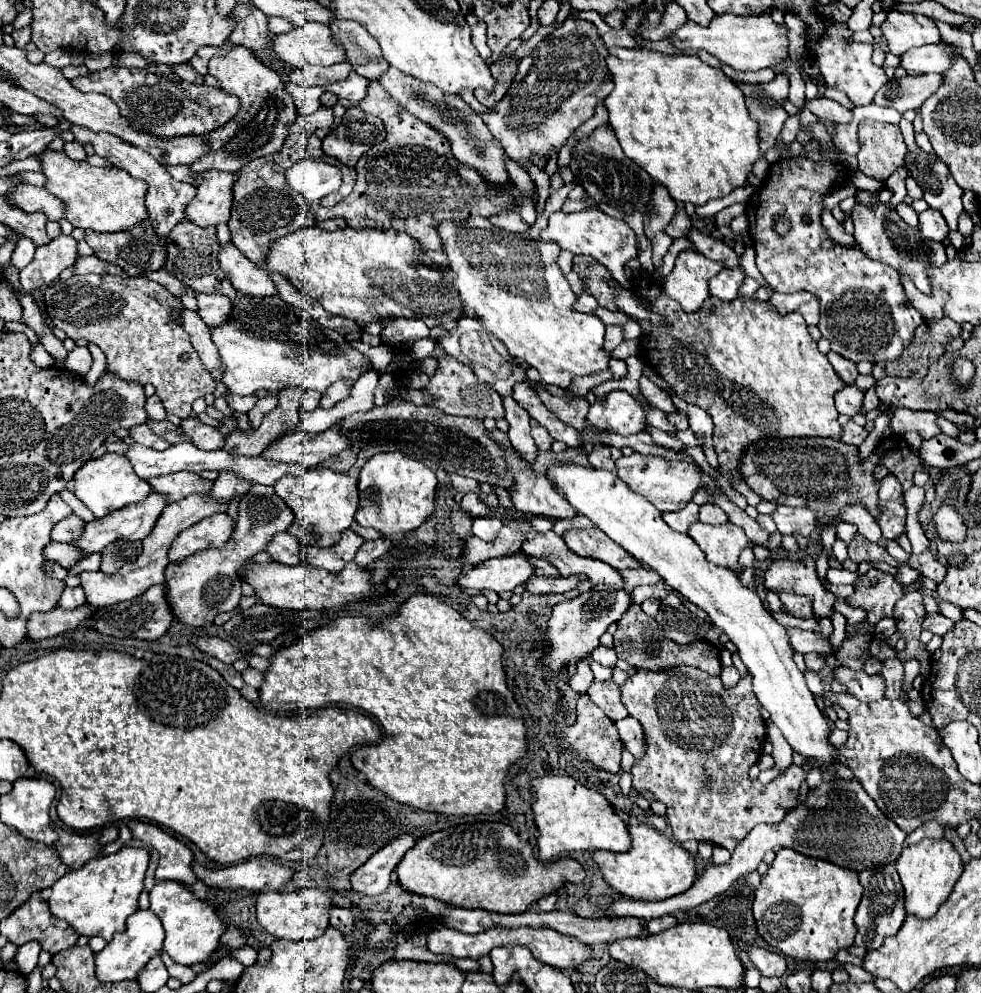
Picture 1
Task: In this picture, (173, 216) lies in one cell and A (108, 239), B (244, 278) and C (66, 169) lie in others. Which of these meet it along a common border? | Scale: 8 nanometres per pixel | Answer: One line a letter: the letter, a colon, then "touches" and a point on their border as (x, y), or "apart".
A: touches (154, 229)
B: apart
C: touches (136, 178)

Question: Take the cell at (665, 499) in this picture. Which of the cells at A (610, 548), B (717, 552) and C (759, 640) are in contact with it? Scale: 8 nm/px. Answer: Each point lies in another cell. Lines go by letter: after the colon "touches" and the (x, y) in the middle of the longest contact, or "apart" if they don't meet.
A: apart
B: apart
C: touches (638, 493)

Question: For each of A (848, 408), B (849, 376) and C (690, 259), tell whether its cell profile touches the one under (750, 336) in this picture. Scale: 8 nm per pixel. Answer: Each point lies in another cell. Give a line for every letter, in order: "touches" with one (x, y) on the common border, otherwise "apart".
A: touches (834, 400)
B: touches (835, 370)
C: touches (678, 302)

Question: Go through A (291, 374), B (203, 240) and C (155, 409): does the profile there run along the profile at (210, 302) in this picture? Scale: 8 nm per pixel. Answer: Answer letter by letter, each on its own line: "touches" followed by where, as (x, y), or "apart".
A: touches (227, 318)
B: touches (215, 294)
C: apart

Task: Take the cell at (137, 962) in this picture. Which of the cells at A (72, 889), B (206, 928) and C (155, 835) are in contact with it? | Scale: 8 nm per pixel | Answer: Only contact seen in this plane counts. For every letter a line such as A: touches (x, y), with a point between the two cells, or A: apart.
A: touches (125, 926)
B: touches (162, 927)
C: apart

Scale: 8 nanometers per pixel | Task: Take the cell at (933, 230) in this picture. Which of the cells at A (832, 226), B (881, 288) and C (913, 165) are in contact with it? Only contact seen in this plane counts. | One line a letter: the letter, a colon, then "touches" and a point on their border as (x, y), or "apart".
A: apart
B: apart
C: touches (942, 216)

